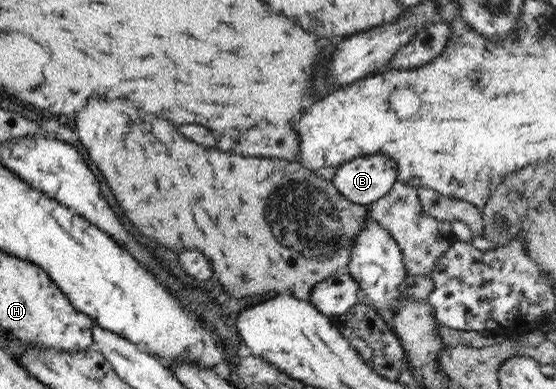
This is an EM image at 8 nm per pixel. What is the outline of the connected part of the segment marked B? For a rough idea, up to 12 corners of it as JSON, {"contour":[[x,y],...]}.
{"contour":[[360,156],[336,167],[342,198],[370,205],[397,182],[396,164]]}

